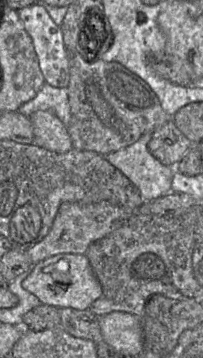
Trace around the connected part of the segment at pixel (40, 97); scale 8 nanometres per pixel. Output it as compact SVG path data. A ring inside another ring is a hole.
M45 83L37 95L23 104L18 112L30 117L31 114L38 110L53 112L67 128L70 119L68 89L55 88Z

